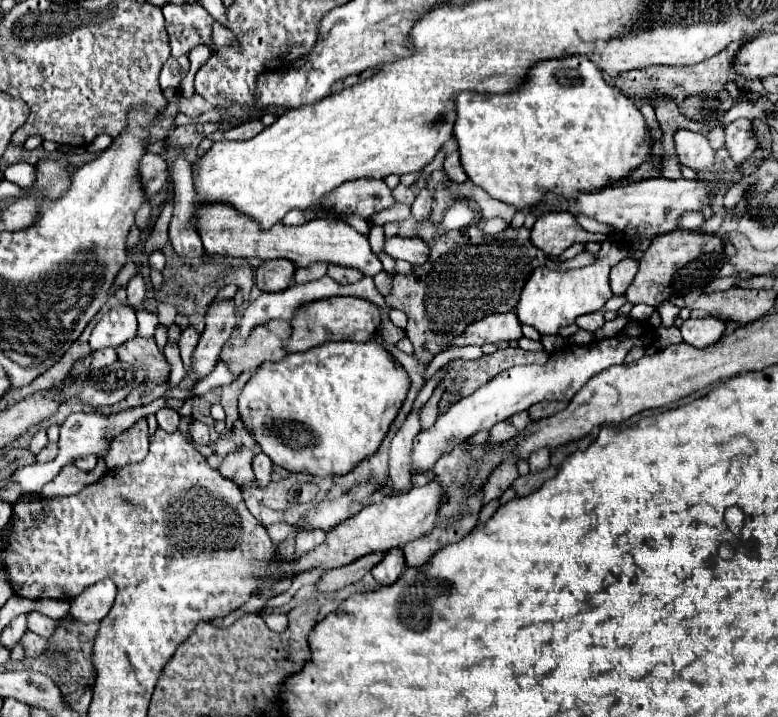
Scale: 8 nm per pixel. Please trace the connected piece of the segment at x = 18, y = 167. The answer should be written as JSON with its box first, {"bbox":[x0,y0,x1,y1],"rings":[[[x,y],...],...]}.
{"bbox":[4,163,34,189],"rings":[[[12,163],[4,169],[4,179],[20,185],[22,189],[34,187],[34,167],[30,163]]]}

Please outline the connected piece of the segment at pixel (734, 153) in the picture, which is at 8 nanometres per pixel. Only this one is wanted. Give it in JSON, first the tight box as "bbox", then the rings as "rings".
{"bbox":[724,119,756,165],"rings":[[[736,119],[724,129],[726,133],[726,149],[730,151],[730,157],[736,165],[740,165],[756,147],[756,135],[752,131],[750,119]]]}

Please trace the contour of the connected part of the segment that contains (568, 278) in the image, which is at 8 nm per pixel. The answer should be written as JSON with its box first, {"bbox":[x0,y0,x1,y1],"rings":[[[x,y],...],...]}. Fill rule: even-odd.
{"bbox":[516,241,630,335],"rings":[[[604,241],[600,251],[596,253],[596,261],[588,267],[580,269],[548,269],[548,267],[538,267],[530,279],[526,281],[520,301],[516,305],[516,315],[520,323],[532,325],[540,335],[556,335],[560,327],[572,325],[576,317],[600,311],[604,303],[612,297],[608,275],[610,269],[626,259],[630,253],[620,247],[614,241]]]}

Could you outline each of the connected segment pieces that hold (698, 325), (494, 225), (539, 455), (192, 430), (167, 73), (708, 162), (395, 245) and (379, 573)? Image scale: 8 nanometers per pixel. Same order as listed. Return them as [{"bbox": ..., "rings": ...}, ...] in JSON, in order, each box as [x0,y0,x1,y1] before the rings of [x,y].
[{"bbox":[680,315,726,347],"rings":[[[712,315],[704,319],[686,319],[680,331],[682,331],[684,343],[692,347],[708,347],[724,335],[726,321]]]},{"bbox":[486,217,510,235],"rings":[[[500,217],[488,219],[488,221],[486,221],[486,233],[488,233],[488,235],[496,235],[496,233],[504,231],[508,225],[510,225],[510,223],[504,221],[504,219],[500,219]]]},{"bbox":[530,449,550,473],"rings":[[[538,449],[538,451],[534,451],[530,455],[530,471],[532,473],[544,471],[548,465],[550,465],[550,453],[548,453],[548,449]]]},{"bbox":[188,421,210,445],"rings":[[[192,421],[190,427],[188,427],[188,433],[190,433],[194,443],[200,443],[200,445],[208,445],[210,443],[208,441],[208,427],[204,423],[200,423],[200,421]]]},{"bbox":[160,55,190,91],"rings":[[[182,55],[182,57],[170,57],[164,63],[162,71],[160,71],[160,87],[162,87],[162,91],[170,89],[170,87],[178,89],[180,81],[188,73],[188,67],[190,67],[190,63],[188,63],[186,55]]]},{"bbox":[674,129,714,175],"rings":[[[678,129],[674,133],[674,143],[676,143],[676,153],[684,165],[692,167],[700,175],[712,173],[714,149],[710,147],[704,135],[688,129]]]},{"bbox":[384,237,430,265],"rings":[[[390,237],[384,241],[384,251],[392,259],[402,259],[412,265],[426,263],[426,257],[430,255],[430,247],[424,241],[418,239],[404,239],[404,237]]]},{"bbox":[372,549,406,585],"rings":[[[390,549],[384,553],[384,559],[372,569],[372,575],[380,585],[392,585],[404,569],[406,561],[402,549]]]}]

